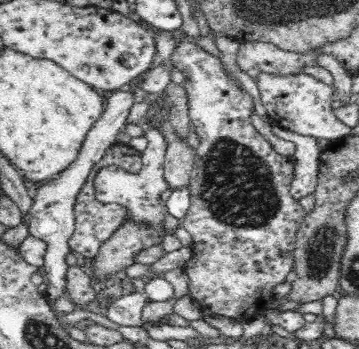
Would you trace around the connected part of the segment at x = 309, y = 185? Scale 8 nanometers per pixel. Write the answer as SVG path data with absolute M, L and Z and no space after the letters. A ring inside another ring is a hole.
M276 124L271 128L279 138L291 141L296 145L293 158L296 161L294 178L292 179L289 195L299 202L303 197L311 195L316 189L319 175L319 159L323 142L319 138L309 135L299 135L289 129L283 129Z

